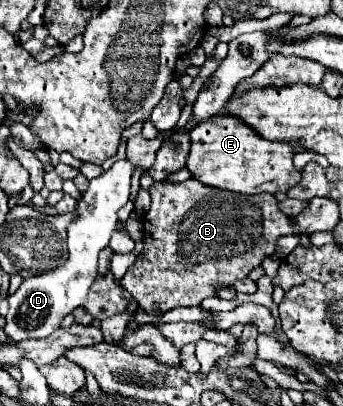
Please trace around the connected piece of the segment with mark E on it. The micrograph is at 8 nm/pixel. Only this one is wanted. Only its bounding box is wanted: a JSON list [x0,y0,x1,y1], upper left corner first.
[185,117,301,195]

